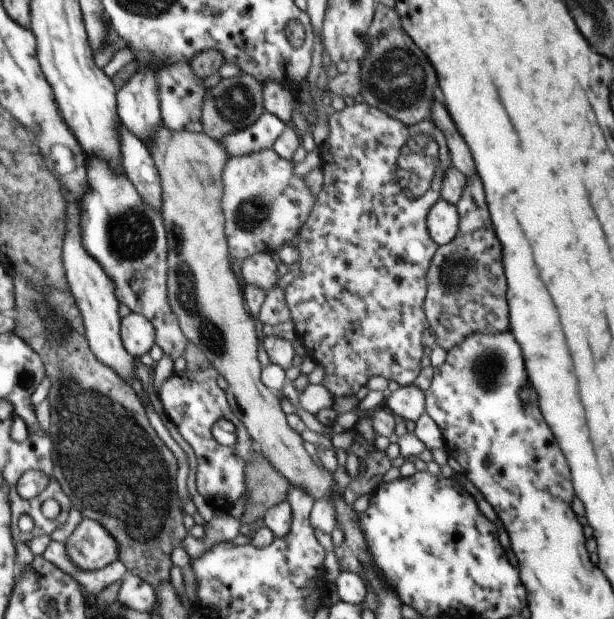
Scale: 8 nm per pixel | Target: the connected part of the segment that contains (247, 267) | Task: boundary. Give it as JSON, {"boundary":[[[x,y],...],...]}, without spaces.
{"boundary":[[[254,253],[243,260],[241,268],[246,284],[259,286],[266,292],[276,285],[276,271],[271,253]]]}

